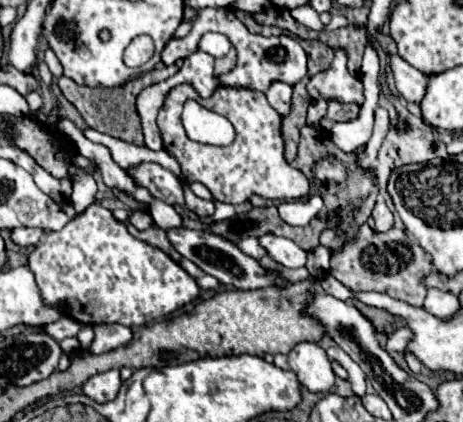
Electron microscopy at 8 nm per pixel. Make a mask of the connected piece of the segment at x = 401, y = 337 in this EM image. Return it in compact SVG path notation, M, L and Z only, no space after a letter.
M404 326L404 328L388 334L388 340L386 340L384 348L386 348L388 352L402 352L402 350L406 348L406 344L408 344L410 338L412 338L412 334L410 334L410 330Z

